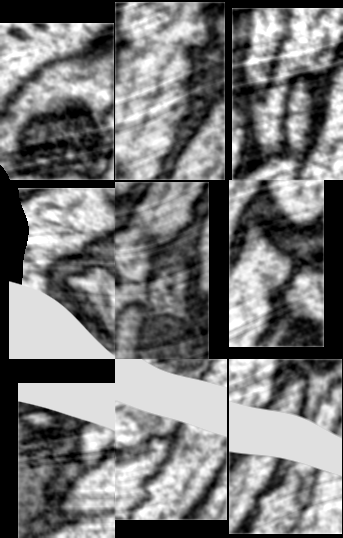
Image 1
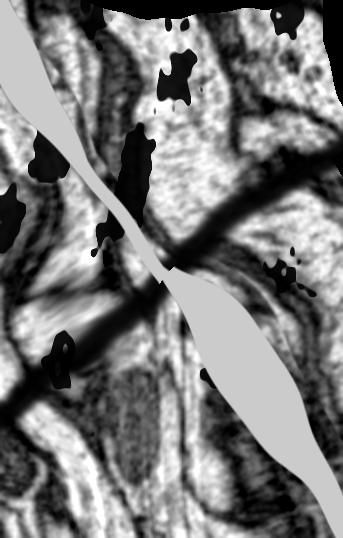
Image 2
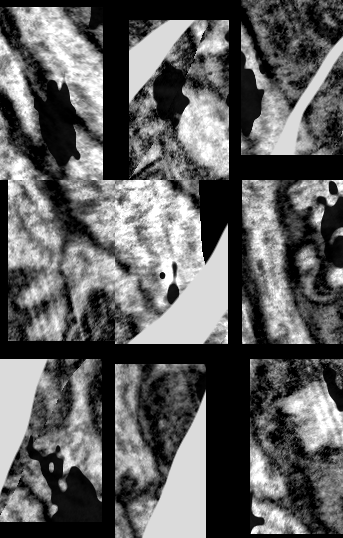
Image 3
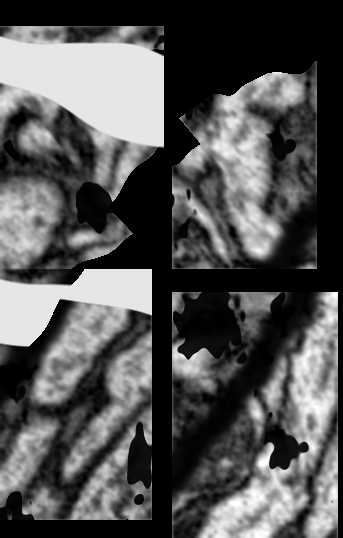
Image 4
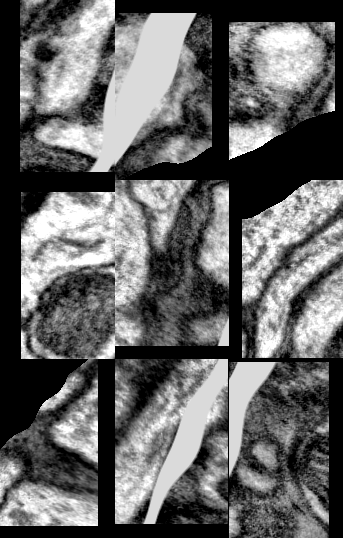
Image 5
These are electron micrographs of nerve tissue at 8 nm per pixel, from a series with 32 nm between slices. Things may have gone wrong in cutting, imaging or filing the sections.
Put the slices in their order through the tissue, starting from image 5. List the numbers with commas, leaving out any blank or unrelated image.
5, 3, 4, 1, 2

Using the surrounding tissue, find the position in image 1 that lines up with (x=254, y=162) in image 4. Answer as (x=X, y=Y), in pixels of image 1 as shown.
(x=59, y=248)

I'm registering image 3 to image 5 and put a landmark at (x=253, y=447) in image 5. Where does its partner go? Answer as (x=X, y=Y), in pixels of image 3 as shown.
(x=290, y=59)

